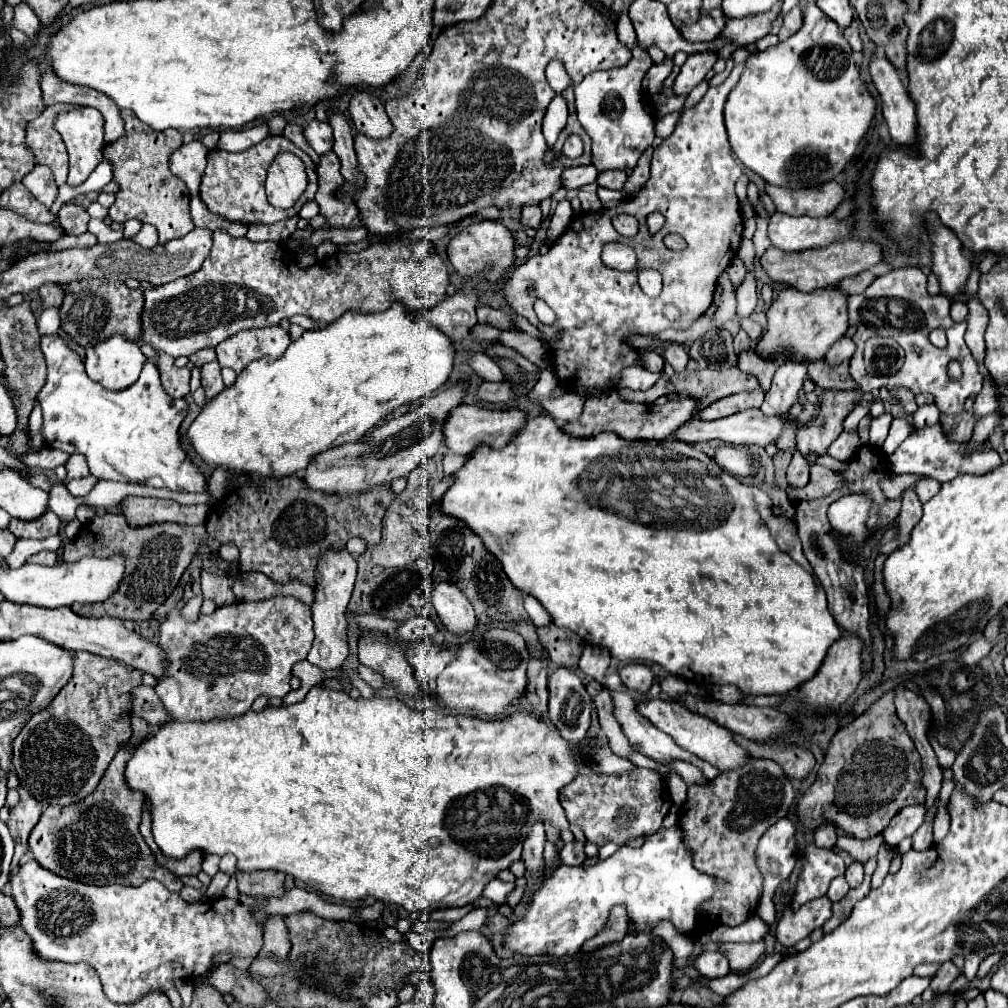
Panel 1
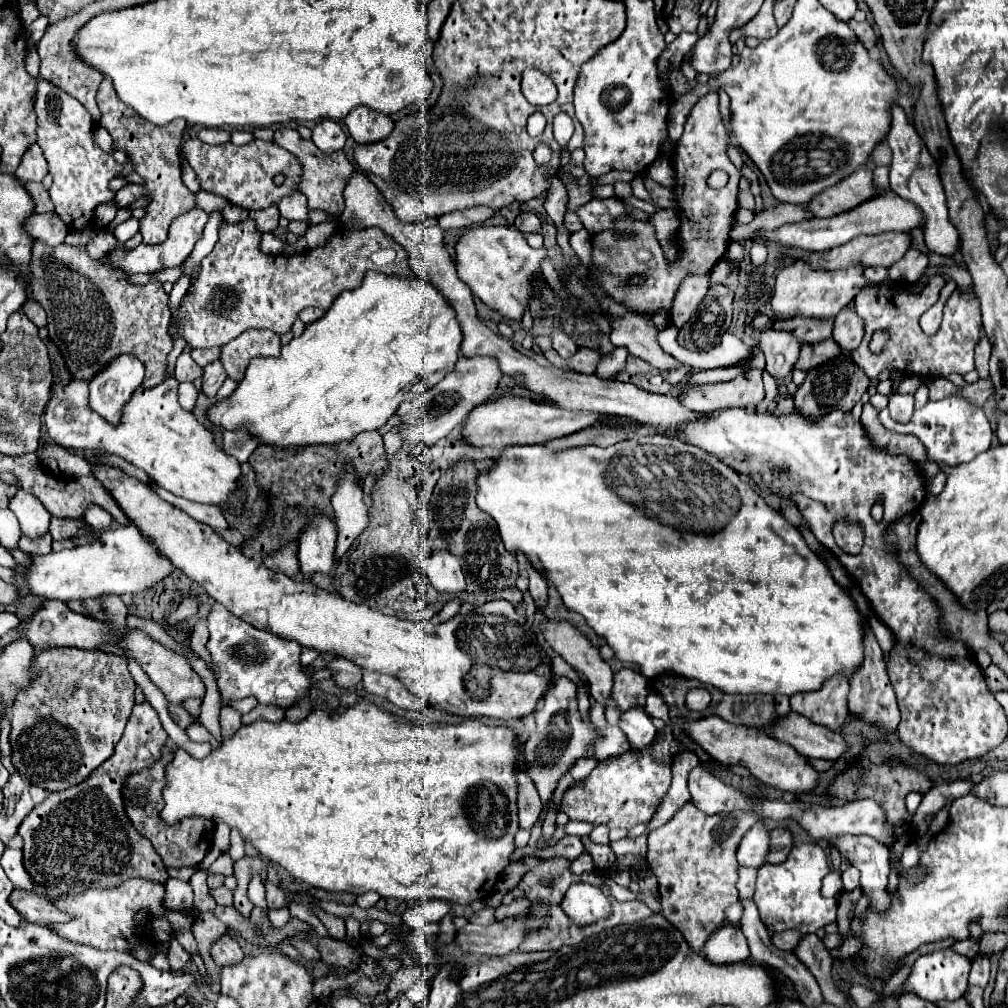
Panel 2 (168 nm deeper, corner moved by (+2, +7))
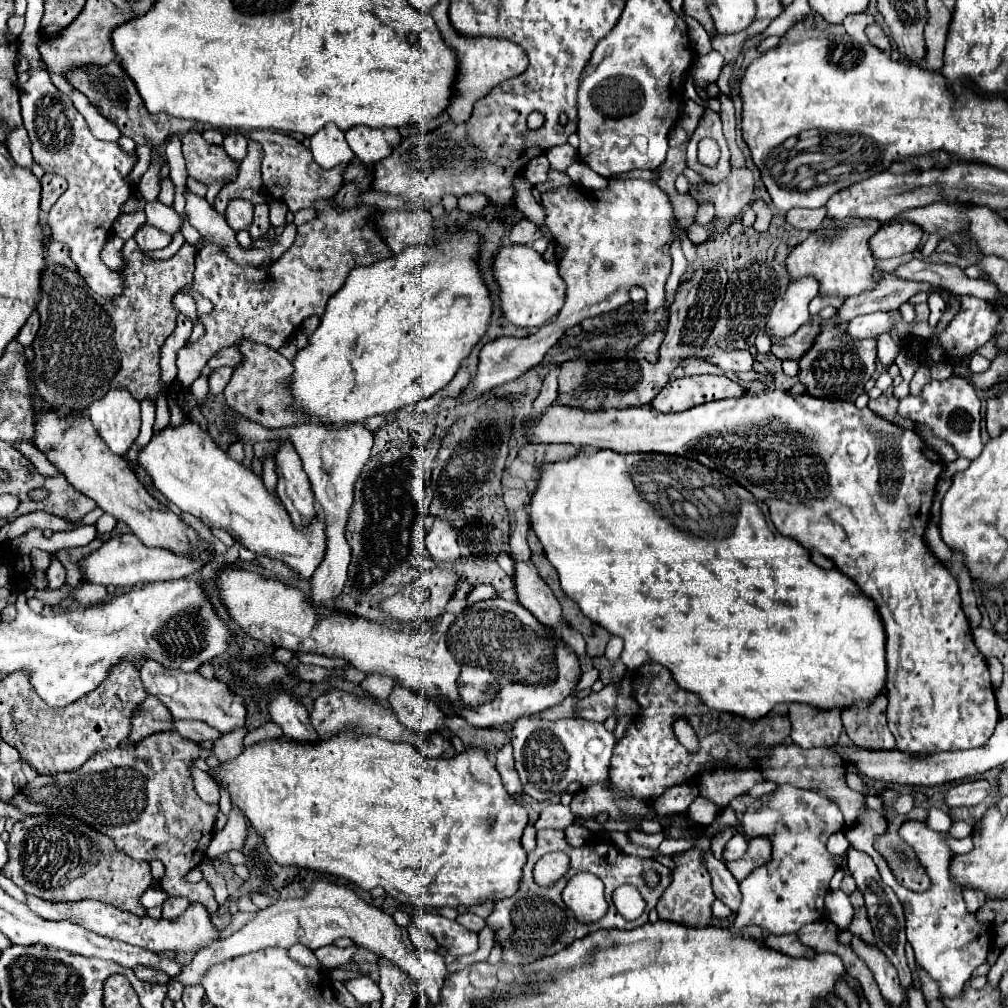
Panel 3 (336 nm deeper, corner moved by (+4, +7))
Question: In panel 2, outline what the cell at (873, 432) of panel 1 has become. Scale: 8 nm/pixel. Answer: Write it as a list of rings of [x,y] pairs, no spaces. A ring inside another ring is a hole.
[[[950,395],[940,401],[930,399],[922,409],[914,409],[914,415],[908,423],[900,423],[900,421],[892,419],[888,409],[882,409],[880,421],[890,431],[916,435],[924,443],[930,461],[934,461],[934,463],[944,461],[950,467],[954,467],[958,463],[972,461],[978,453],[988,451],[990,441],[992,441],[992,429],[990,429],[990,423],[988,423],[984,411],[960,395]]]

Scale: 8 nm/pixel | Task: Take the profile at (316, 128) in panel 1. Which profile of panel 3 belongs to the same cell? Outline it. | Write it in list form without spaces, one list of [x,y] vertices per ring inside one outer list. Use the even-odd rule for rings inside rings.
[[[324,125],[318,133],[314,133],[310,137],[310,151],[314,161],[324,169],[348,163],[354,157],[354,153],[348,149],[344,131],[336,125]]]

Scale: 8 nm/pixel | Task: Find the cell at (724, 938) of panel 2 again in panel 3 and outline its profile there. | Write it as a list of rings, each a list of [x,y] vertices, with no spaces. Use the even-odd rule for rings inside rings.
[[[782,785],[772,795],[756,799],[746,809],[740,825],[746,835],[764,835],[772,841],[772,859],[740,883],[742,905],[736,923],[728,929],[734,935],[742,935],[746,927],[758,925],[772,935],[788,935],[802,925],[820,921],[824,917],[828,883],[842,863],[842,857],[834,857],[826,849],[828,837],[844,827],[838,805],[814,791]]]

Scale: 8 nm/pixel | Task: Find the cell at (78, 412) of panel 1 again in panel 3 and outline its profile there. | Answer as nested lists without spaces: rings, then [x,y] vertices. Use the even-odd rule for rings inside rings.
[[[190,417],[176,427],[166,425],[162,431],[154,431],[150,443],[138,453],[138,463],[164,497],[174,501],[182,511],[192,513],[204,525],[228,531],[246,549],[284,561],[306,579],[320,565],[326,549],[324,521],[318,517],[304,531],[298,531],[284,505],[266,491],[262,479],[224,453],[210,433]]]

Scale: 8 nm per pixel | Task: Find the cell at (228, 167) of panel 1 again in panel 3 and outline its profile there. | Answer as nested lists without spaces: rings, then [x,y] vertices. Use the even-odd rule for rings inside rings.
[[[188,131],[182,137],[182,153],[184,153],[190,177],[196,181],[202,181],[204,185],[210,185],[216,181],[222,185],[228,185],[238,177],[240,163],[234,161],[224,151],[224,147],[206,143],[198,131]]]

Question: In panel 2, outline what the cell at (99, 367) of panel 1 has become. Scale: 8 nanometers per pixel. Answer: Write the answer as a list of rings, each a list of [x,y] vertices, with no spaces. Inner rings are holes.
[[[118,357],[90,381],[90,407],[110,425],[118,425],[124,405],[142,385],[142,379],[144,365],[136,357]]]

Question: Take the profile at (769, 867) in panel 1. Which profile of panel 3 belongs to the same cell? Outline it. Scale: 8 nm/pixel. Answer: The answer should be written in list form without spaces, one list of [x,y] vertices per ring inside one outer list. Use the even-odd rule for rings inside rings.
[[[734,833],[734,837],[724,847],[724,859],[726,861],[736,861],[736,859],[744,857],[744,853],[748,849],[748,841],[750,839],[744,833]]]

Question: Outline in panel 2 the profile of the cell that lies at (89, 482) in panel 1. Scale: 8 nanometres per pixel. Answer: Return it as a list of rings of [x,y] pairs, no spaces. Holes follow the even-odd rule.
[[[92,505],[86,513],[84,513],[84,519],[88,521],[88,525],[94,529],[94,531],[104,531],[112,525],[112,517],[104,511],[104,509],[98,509],[96,505]]]

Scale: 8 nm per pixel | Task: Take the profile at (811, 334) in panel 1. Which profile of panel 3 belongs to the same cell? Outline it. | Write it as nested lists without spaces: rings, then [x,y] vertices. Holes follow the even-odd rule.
[[[824,219],[822,227],[810,233],[810,237],[794,247],[794,251],[788,255],[786,269],[790,273],[790,279],[794,281],[800,277],[814,277],[820,283],[818,295],[822,297],[854,297],[872,291],[878,281],[872,277],[876,261],[870,253],[868,239],[878,231],[878,225],[878,219]],[[840,229],[844,229],[844,233],[838,233]],[[824,235],[834,235],[834,239],[824,239]]]

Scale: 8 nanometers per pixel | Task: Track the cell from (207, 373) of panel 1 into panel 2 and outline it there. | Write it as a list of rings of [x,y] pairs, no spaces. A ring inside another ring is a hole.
[[[214,361],[214,363],[206,365],[204,375],[202,375],[202,393],[208,395],[208,397],[216,397],[216,393],[222,387],[226,377],[228,377],[226,369],[220,365],[220,361]]]

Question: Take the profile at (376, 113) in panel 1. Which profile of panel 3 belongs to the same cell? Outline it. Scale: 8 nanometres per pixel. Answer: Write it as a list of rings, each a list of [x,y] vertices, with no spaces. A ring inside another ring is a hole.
[[[356,125],[346,131],[346,141],[360,161],[372,165],[390,155],[392,147],[400,141],[400,133],[392,127],[372,129],[366,125]]]

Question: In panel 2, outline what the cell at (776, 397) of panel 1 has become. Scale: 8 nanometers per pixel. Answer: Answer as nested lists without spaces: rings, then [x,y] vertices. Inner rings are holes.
[[[766,327],[760,333],[760,347],[766,357],[766,371],[772,377],[784,379],[792,373],[800,355],[800,343],[792,337],[792,333]]]

